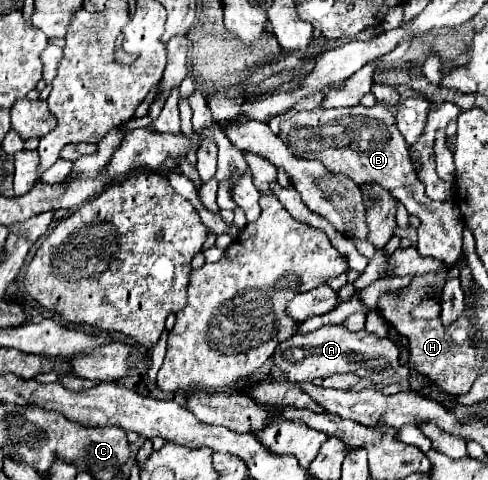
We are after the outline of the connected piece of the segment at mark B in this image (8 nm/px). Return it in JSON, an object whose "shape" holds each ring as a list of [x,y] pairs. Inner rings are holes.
{"shape":[[[384,104],[372,108],[352,106],[352,108],[316,108],[310,112],[298,112],[290,120],[282,122],[278,134],[288,150],[304,160],[320,160],[330,172],[344,172],[356,184],[378,182],[382,188],[390,190],[406,210],[420,218],[418,244],[420,254],[428,258],[444,260],[454,264],[462,254],[462,230],[464,218],[456,210],[456,202],[434,202],[424,194],[424,186],[416,178],[414,166],[410,162],[406,140],[396,128],[396,118]]]}

